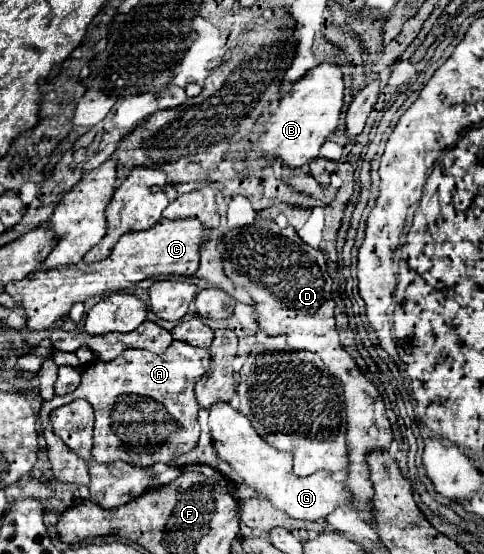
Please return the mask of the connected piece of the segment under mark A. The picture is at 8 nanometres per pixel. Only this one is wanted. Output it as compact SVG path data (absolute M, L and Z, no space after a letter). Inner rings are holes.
M174 340L164 354L132 350L132 360L120 356L112 362L96 360L88 364L72 394L54 396L54 400L44 402L40 410L40 424L44 426L54 476L60 482L70 484L88 484L90 480L88 462L78 458L50 426L50 412L76 398L90 402L96 416L94 444L90 452L96 464L112 464L116 460L124 460L134 466L152 466L158 462L168 464L176 456L194 450L200 436L200 406L194 396L194 384L210 370L210 358L212 354L208 350Z

